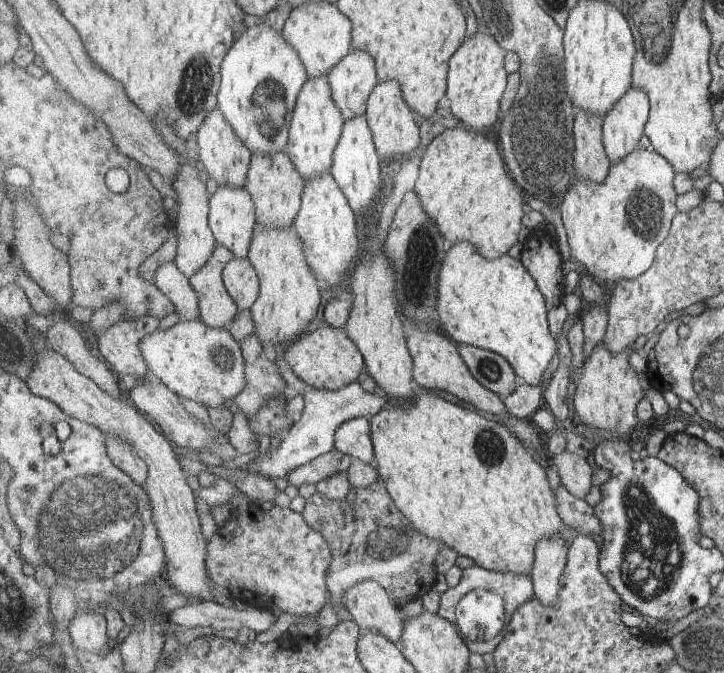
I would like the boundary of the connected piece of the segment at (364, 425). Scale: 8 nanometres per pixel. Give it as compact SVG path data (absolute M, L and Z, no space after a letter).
M357 417L344 422L336 430L334 439L340 451L367 464L375 464L372 428L368 417Z

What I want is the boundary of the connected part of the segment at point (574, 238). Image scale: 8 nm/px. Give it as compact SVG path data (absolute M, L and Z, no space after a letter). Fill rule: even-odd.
M637 148L628 157L622 161L612 163L612 168L604 183L596 183L589 180L587 177L581 177L574 181L568 193L565 195L561 205L562 219L568 234L570 244L571 260L577 260L583 264L582 269L589 274L595 276L596 280L616 284L621 279L634 279L640 277L644 272L647 272L653 261L656 260L656 252L659 245L668 237L669 231L672 229L673 219L680 213L678 206L678 192L676 191L676 168L662 154L659 154L653 149Z

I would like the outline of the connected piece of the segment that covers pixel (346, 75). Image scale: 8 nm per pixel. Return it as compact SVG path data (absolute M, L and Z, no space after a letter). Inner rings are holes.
M355 48L330 70L328 79L346 120L366 114L369 97L381 81L373 55Z

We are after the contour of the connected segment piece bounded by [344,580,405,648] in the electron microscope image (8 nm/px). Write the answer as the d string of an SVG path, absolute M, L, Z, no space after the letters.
M365 581L349 589L344 596L344 606L363 631L379 631L401 648L405 616L402 610L393 606L387 590L379 582Z

